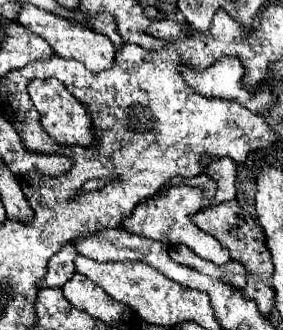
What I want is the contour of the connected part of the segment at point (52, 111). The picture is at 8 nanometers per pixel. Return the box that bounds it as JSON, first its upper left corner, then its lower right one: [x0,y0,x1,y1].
[28,79,94,145]

